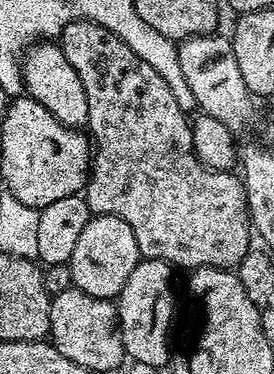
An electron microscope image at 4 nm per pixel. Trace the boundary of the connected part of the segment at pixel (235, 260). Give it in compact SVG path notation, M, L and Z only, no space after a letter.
M70 20L63 28L61 47L65 58L69 58L69 66L73 66L73 70L77 70L77 78L81 78L81 86L85 86L85 98L89 102L89 118L86 127L91 128L89 140L93 145L93 155L85 185L85 199L91 213L97 216L116 216L121 218L121 222L129 225L129 230L133 230L133 238L137 238L139 255L142 259L164 260L166 264L172 265L176 269L238 269L240 262L245 258L245 254L252 251L253 248L253 244L251 244L251 236L253 240L251 216L247 213L247 191L242 179L234 171L213 170L202 164L197 158L193 146L193 134L191 133L192 121L185 109L177 106L177 98L173 98L173 90L169 90L165 78L161 78L161 74L157 74L157 70L153 70L153 66L149 66L149 62L137 58L137 54L133 54L133 50L129 50L129 46L125 46L125 42L121 42L121 38L117 34L105 30L105 26L101 26L92 20Z

